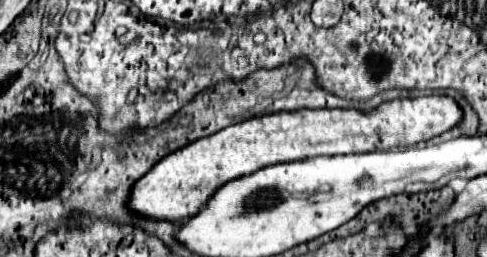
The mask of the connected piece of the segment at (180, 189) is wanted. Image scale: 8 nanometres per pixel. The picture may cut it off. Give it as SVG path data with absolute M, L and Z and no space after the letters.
M444 95L394 99L382 103L372 113L360 113L356 109L300 109L252 117L210 137L202 137L158 161L152 171L134 185L130 209L152 219L186 221L208 203L218 187L262 167L302 161L318 155L366 153L400 145L408 147L450 131L460 123L460 119L462 109L452 97Z

